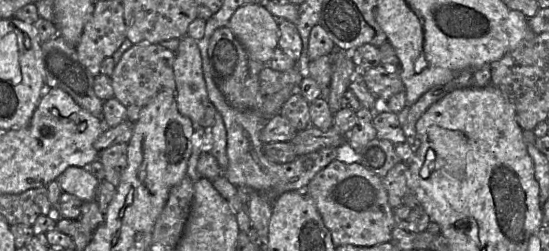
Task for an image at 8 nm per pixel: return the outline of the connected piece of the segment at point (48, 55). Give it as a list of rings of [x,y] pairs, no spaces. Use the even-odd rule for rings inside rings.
[[[59,34],[41,44],[44,80],[50,88],[60,88],[93,116],[102,118],[103,102],[94,92],[94,76],[81,62],[75,47]]]

